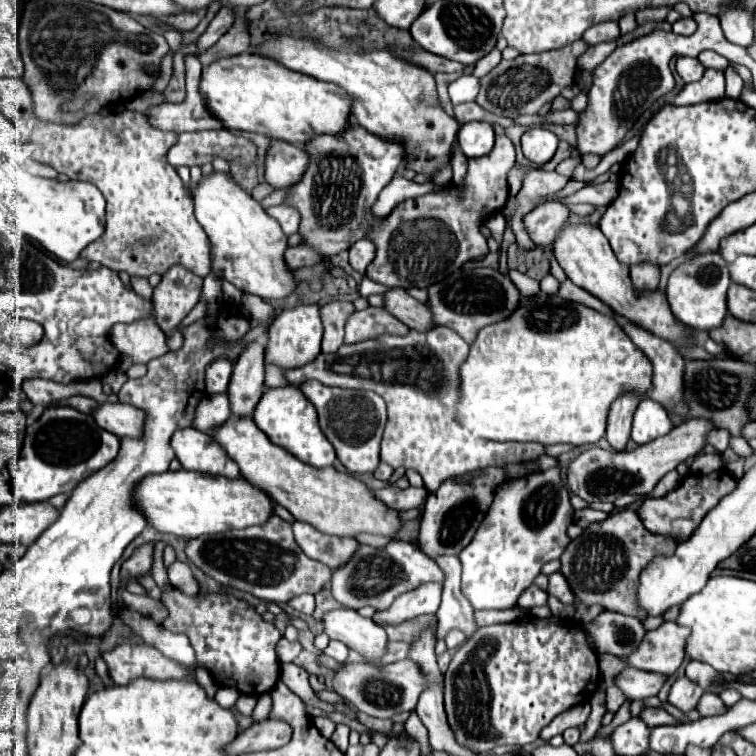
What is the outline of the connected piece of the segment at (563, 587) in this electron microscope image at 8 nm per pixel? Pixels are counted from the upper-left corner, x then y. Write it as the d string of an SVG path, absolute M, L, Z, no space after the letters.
M555 572L555 574L549 576L547 594L549 596L555 596L563 604L575 604L575 596L571 596L571 590L567 588L567 582L563 580L563 576L559 572Z

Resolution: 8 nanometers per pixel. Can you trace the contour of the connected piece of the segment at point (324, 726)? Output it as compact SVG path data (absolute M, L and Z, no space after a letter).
M315 716L315 718L313 718L313 724L317 726L317 730L319 730L325 738L331 738L331 734L333 734L333 730L335 730L333 720L329 720L327 716Z

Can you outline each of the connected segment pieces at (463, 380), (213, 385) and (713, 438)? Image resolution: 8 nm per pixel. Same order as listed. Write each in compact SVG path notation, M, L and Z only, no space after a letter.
M535 294L535 296L521 296L517 308L501 322L489 324L479 330L475 342L471 344L467 360L459 366L459 404L455 410L455 420L471 430L475 436L485 440L497 440L497 442L539 442L539 444L573 444L573 446L585 446L595 444L599 438L605 436L605 424L607 424L607 408L611 406L611 400L615 396L621 396L627 388L639 388L639 392L651 390L651 362L631 344L629 336L615 324L611 318L599 314L597 310L563 300L557 294Z
M227 356L215 358L205 370L205 388L207 388L207 392L209 394L225 392L227 384L229 384L229 378L231 378L231 372L233 372L233 364Z
M711 430L707 435L707 443L713 446L722 457L728 447L730 434L726 430Z

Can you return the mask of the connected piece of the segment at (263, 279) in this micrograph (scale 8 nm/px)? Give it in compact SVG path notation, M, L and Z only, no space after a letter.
M213 170L209 176L201 176L197 188L191 184L185 188L193 198L195 218L211 242L217 272L223 272L225 280L261 298L285 298L295 290L295 280L283 262L287 236L279 222L267 216L261 204L253 200L231 174Z

